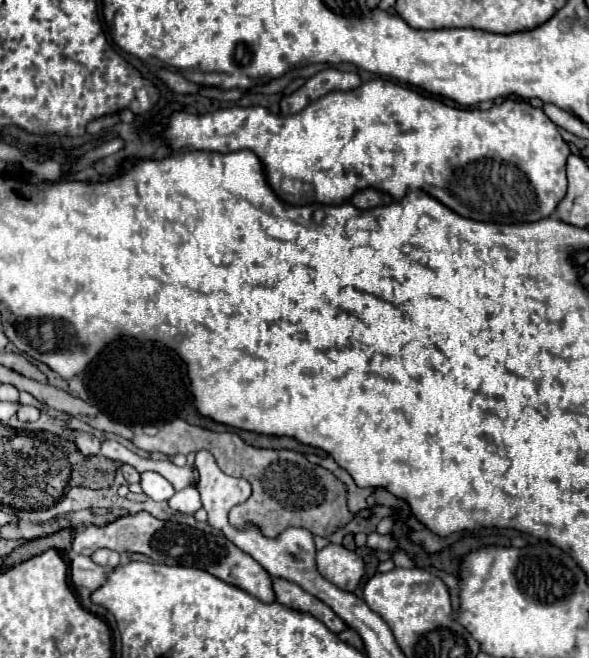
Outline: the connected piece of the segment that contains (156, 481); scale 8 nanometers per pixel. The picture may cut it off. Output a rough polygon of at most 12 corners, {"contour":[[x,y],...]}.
{"contour":[[159,472],[141,474],[141,490],[169,500],[175,490]]}

